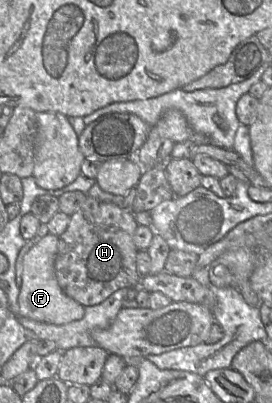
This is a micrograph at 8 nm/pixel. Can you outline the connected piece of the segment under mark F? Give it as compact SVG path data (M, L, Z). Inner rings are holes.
M47 234L39 237L22 259L20 292L17 299L18 317L64 325L80 320L84 316L84 306L67 296L58 284L55 274L55 259L58 251L59 236Z

